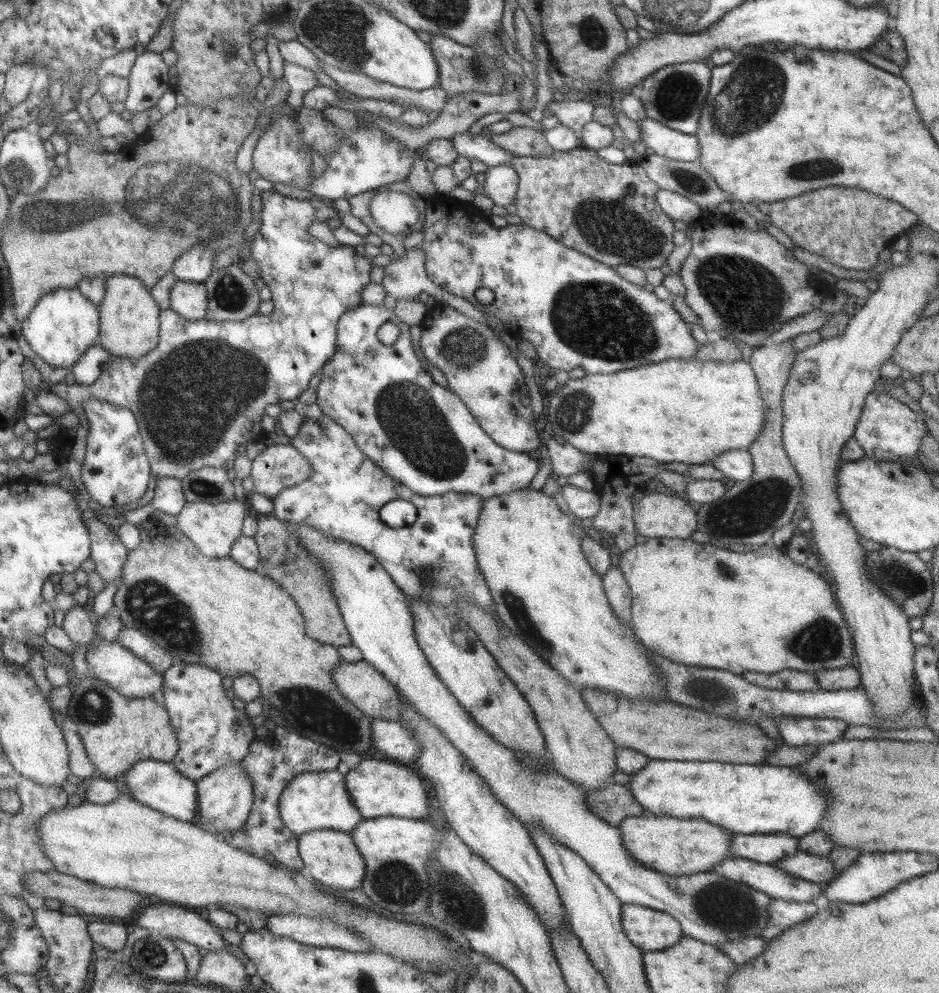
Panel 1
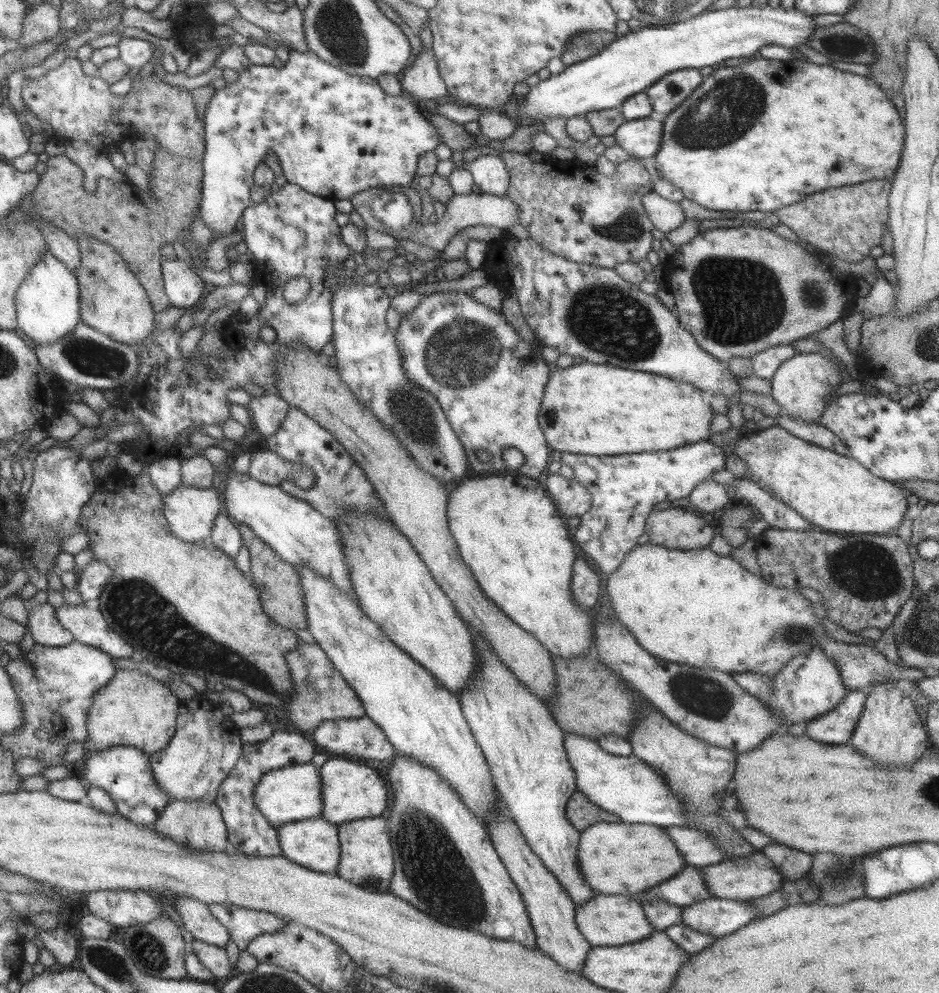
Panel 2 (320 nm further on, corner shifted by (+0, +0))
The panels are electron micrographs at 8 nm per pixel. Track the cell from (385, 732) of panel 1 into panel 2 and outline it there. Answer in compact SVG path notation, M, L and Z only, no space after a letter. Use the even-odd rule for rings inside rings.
M367 716L354 719L333 719L320 722L312 731L311 741L321 748L329 750L333 754L345 754L351 758L371 760L391 760L396 752L390 742L385 738L381 729Z

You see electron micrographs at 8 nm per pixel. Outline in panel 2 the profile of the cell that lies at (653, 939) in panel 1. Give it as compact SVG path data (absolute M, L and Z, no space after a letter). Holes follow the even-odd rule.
M599 895L574 905L574 921L581 936L590 946L621 946L651 934L654 928L645 918L641 904L632 896Z

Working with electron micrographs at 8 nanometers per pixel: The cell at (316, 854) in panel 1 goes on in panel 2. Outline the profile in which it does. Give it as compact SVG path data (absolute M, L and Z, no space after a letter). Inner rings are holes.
M317 817L281 824L276 830L281 856L303 868L335 874L339 858L337 825Z

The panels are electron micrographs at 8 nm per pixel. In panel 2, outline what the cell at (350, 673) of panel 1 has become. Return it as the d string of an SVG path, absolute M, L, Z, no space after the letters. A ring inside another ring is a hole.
M299 642L284 654L292 682L292 691L280 710L291 724L299 730L313 731L323 721L333 719L354 719L366 716L363 705L352 688L345 682L328 656L316 643Z

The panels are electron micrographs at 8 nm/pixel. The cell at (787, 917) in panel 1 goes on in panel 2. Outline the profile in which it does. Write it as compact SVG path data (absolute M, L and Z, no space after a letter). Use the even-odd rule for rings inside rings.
M707 898L682 907L682 924L709 936L723 936L756 918L747 900Z

